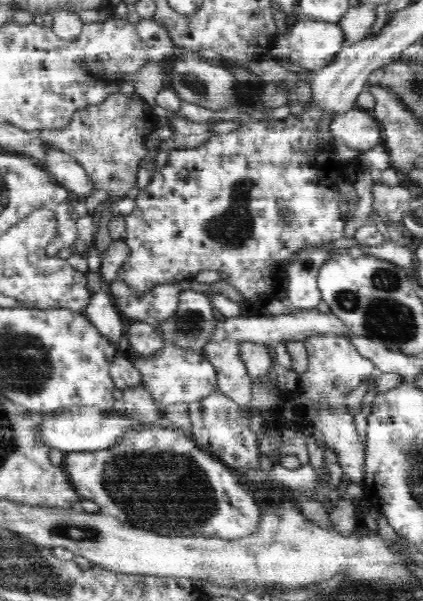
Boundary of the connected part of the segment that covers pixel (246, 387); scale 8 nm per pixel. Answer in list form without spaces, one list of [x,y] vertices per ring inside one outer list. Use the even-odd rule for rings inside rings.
[[[317,308],[311,311],[296,310],[296,313],[289,315],[240,315],[234,319],[217,320],[216,329],[212,331],[208,345],[204,345],[204,349],[200,353],[216,370],[217,390],[244,407],[252,399],[253,384],[241,357],[241,346],[245,341],[264,346],[267,350],[275,349],[276,351],[284,342],[299,342],[308,336],[326,333],[346,337],[354,335],[331,312],[329,314],[320,313]]]

